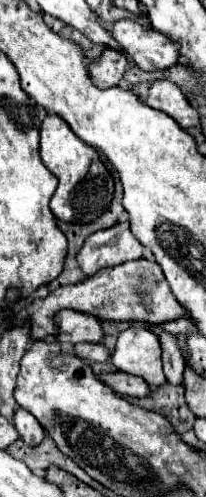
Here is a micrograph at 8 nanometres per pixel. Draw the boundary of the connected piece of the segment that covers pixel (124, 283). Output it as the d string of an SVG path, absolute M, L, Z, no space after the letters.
M136 259L116 267L106 267L98 271L98 275L84 279L78 285L60 287L52 291L46 299L36 299L32 301L32 305L20 309L16 313L16 321L18 323L30 321L32 339L44 339L46 335L56 335L54 313L60 309L92 313L100 319L110 319L110 321L144 321L144 323L158 323L158 325L188 317L188 311L184 311L180 303L176 303L174 295L170 293L164 273L160 271L160 265L156 261L146 261L146 259Z

